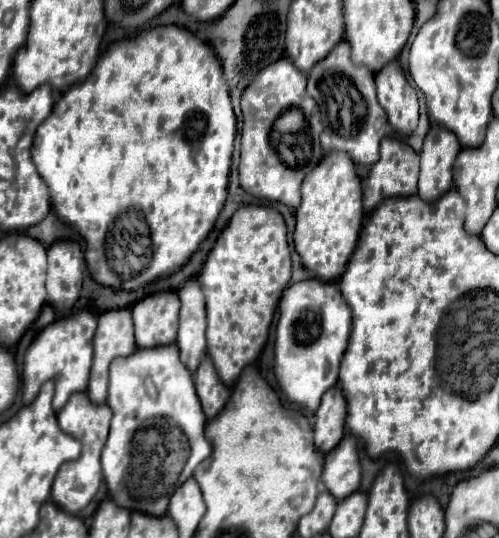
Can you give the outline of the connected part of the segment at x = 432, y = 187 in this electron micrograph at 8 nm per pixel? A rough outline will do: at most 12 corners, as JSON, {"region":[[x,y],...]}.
{"region":[[431,126],[419,172],[419,198],[439,200],[453,188],[461,144]]}

